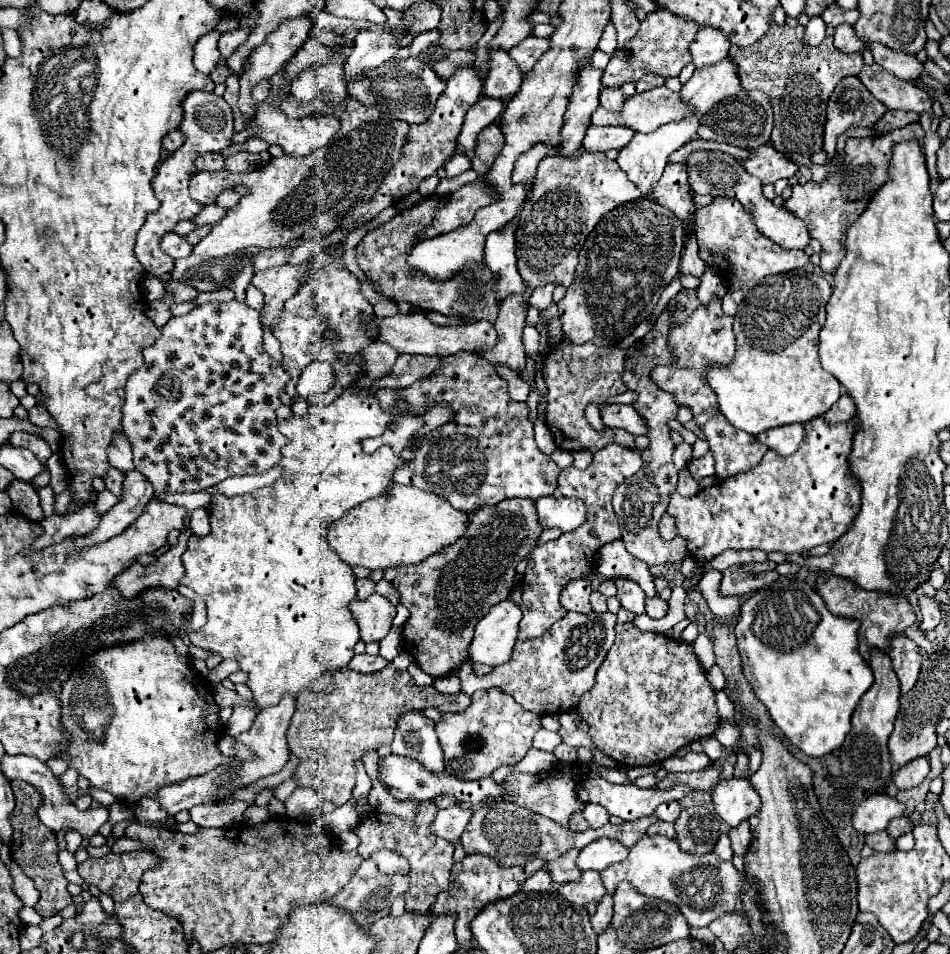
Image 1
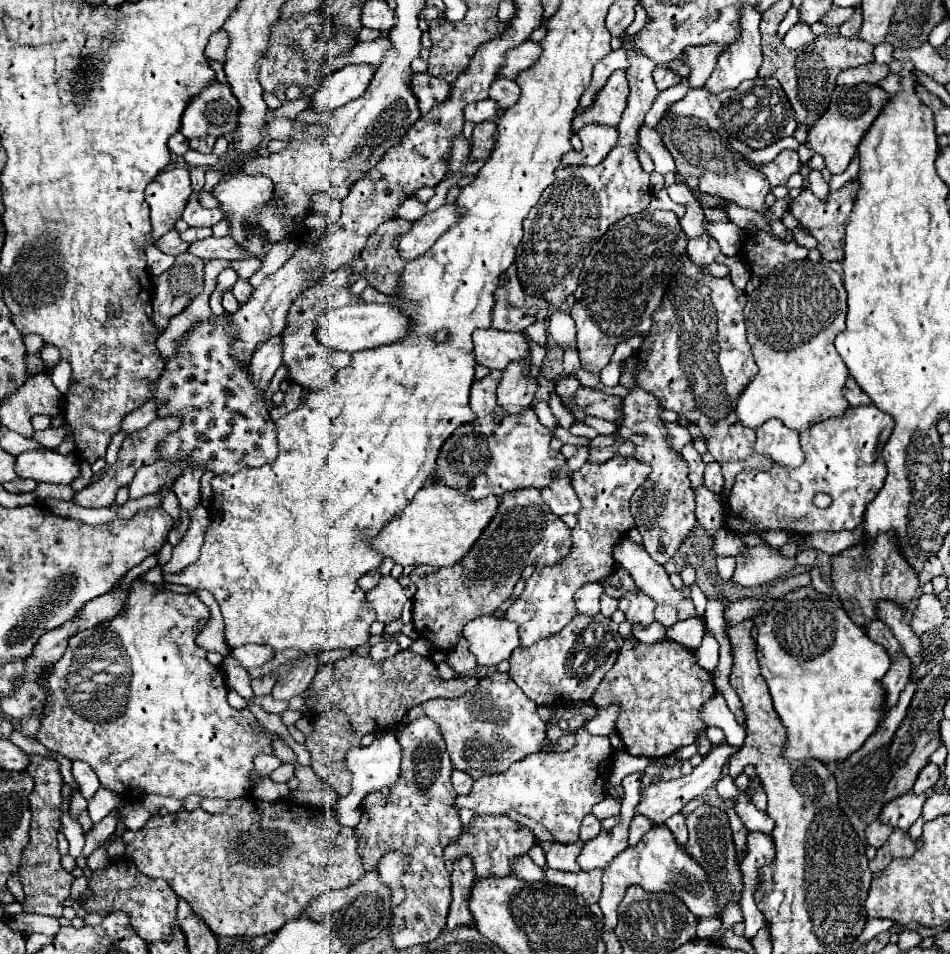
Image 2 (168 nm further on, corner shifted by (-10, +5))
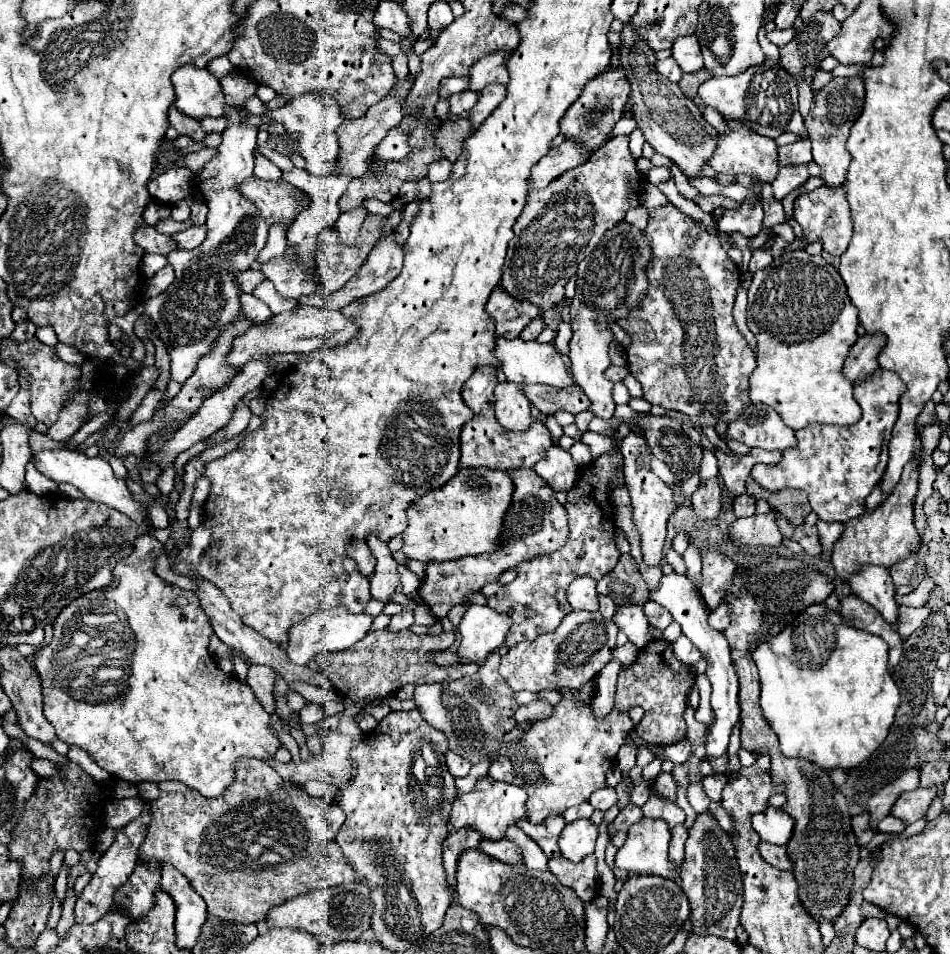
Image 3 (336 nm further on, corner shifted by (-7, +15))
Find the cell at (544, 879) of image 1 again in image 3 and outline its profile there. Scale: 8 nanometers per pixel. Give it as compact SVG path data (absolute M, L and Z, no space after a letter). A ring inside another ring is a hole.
M503 839L503 841L481 841L479 843L479 849L495 859L499 859L501 863L507 863L507 865L517 865L521 863L521 857L519 857L519 849L515 847L515 843L511 843L509 839Z

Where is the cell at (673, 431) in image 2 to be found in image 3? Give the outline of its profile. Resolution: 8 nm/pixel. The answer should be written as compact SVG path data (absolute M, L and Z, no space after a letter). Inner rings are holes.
M619 405L615 409L615 417L623 419L623 421L627 421L627 419L637 421L637 425L645 431L645 439L647 439L647 445L649 445L651 453L669 465L669 469L677 477L677 483L687 481L693 471L699 471L699 463L703 459L703 447L687 437L687 433L683 431L683 427L681 427L681 423L677 419L655 417L655 415L639 415L629 405Z

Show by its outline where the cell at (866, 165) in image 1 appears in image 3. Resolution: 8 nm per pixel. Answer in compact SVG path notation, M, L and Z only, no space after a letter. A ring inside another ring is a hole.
M819 187L807 195L801 195L795 199L793 207L795 221L803 227L807 241L821 241L823 251L831 253L833 257L841 257L851 241L851 215L849 215L849 203L845 199L843 187L831 189L831 187Z

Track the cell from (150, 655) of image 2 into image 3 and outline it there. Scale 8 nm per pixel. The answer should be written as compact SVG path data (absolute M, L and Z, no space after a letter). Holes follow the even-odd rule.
M153 535L137 537L133 551L127 557L123 557L123 561L119 561L119 565L115 565L115 569L111 573L113 575L111 585L107 585L103 589L95 589L91 593L85 593L75 603L67 605L59 613L59 617L53 621L51 643L47 647L39 649L33 657L33 665L39 671L41 683L43 683L43 697L45 697L43 713L47 717L47 721L55 727L55 733L61 741L65 741L67 745L79 745L85 753L89 753L89 757L101 769L105 769L113 777L119 777L119 779L135 783L135 785L139 785L143 781L161 783L165 779L175 779L175 781L189 785L191 789L199 791L205 797L219 797L223 793L223 789L227 789L227 785L233 783L235 765L237 765L239 757L257 757L257 759L265 757L265 759L269 759L269 757L275 757L281 743L269 727L269 713L261 707L261 703L253 695L251 687L233 675L225 675L219 669L217 661L209 655L207 645L209 645L209 637L213 635L213 629L211 629L209 619L207 619L205 611L201 609L195 593L185 591L177 585L171 585L155 575L155 561L153 559L157 559L161 553L163 553L163 543L157 541Z

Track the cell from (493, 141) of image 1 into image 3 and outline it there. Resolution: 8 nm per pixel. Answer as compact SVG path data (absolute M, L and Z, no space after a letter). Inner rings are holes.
M465 117L459 119L449 119L435 131L435 145L443 151L443 157L449 163L455 163L463 141L471 135L471 123Z

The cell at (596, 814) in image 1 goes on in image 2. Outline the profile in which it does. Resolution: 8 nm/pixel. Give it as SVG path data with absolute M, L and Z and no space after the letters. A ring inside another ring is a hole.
M606 797L604 801L600 801L598 805L594 805L592 813L602 821L606 817L612 817L612 815L618 815L620 813L620 801L618 799L612 799L612 797Z

